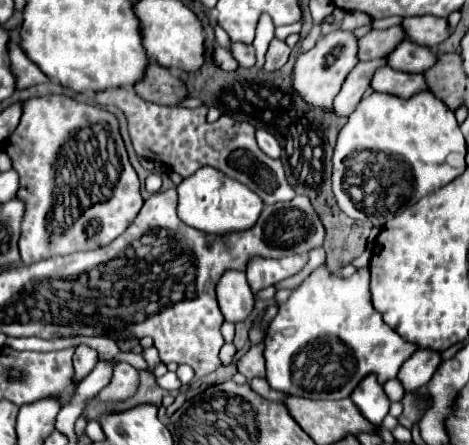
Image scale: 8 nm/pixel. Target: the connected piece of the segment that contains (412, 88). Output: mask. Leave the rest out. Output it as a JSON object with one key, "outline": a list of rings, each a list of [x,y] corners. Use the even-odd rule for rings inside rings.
{"outline":[[[388,66],[380,68],[374,74],[372,88],[376,92],[388,92],[388,94],[394,94],[400,98],[410,98],[418,92],[430,90],[426,80],[424,80],[424,74],[408,74],[408,72],[388,68]]]}

